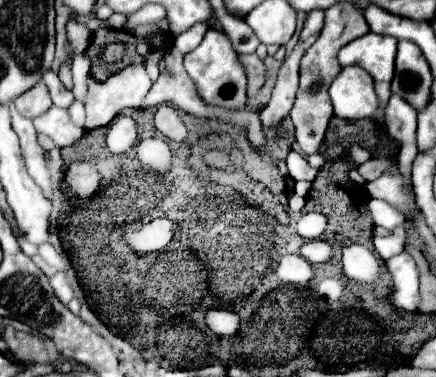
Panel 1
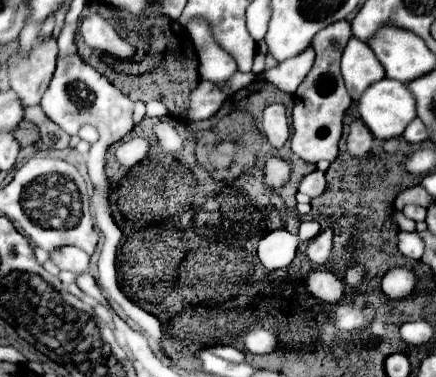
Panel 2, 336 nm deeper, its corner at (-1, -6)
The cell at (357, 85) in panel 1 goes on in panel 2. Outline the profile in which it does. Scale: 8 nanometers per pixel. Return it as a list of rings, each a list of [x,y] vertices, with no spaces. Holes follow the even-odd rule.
[[[382,78],[380,82],[372,84],[362,94],[362,98],[358,100],[358,112],[360,112],[360,118],[364,120],[364,124],[374,134],[374,138],[390,140],[390,138],[402,136],[406,126],[416,118],[416,102],[408,90],[408,84],[398,82],[398,80],[390,80],[390,78]]]

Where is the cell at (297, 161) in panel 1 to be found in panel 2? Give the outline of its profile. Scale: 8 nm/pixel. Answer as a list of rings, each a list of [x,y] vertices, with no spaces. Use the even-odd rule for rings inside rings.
[[[314,170],[312,174],[304,176],[304,180],[300,184],[300,192],[308,194],[310,198],[320,196],[324,192],[324,188],[326,188],[326,180],[324,180],[324,172],[320,172],[320,170]]]

